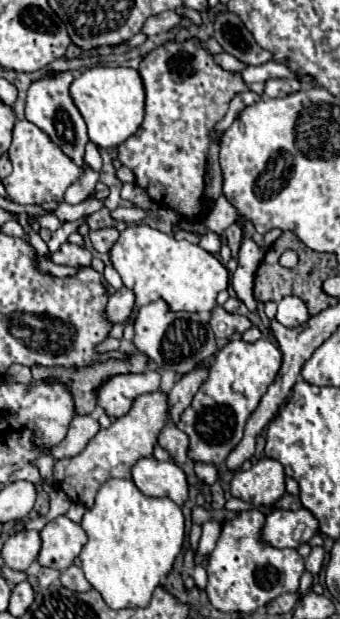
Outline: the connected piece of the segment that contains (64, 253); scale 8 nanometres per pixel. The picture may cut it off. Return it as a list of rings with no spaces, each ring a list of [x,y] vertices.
[[[64,243],[56,253],[52,253],[52,261],[58,265],[68,265],[68,267],[90,267],[90,251],[82,249],[72,243]]]

